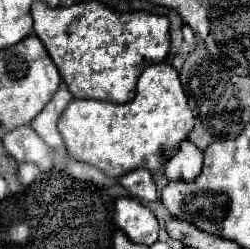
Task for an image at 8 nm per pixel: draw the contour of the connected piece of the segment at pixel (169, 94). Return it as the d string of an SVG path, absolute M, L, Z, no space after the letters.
M158 63L158 65L146 67L138 79L136 97L128 103L116 105L108 101L72 99L58 119L58 131L64 139L68 155L80 163L98 167L100 171L104 171L108 177L114 177L114 179L120 179L122 175L136 169L146 169L146 171L164 169L168 159L178 149L178 143L186 139L188 133L192 131L192 125L194 125L194 117L188 107L188 99L184 95L178 73L170 63Z

